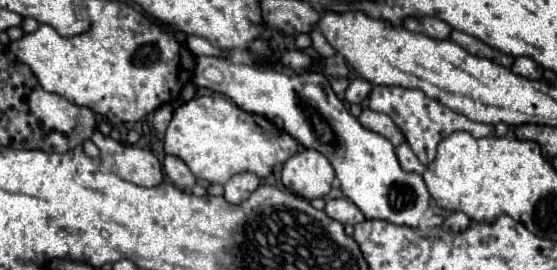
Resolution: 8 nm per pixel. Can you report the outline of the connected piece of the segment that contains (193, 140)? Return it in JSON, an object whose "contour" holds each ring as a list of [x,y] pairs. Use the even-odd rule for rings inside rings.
{"contour":[[[199,96],[177,108],[165,132],[165,152],[181,158],[197,178],[209,184],[225,184],[233,174],[255,172],[267,178],[277,164],[283,164],[299,150],[299,142],[279,130],[265,116],[249,114],[223,96]]]}

